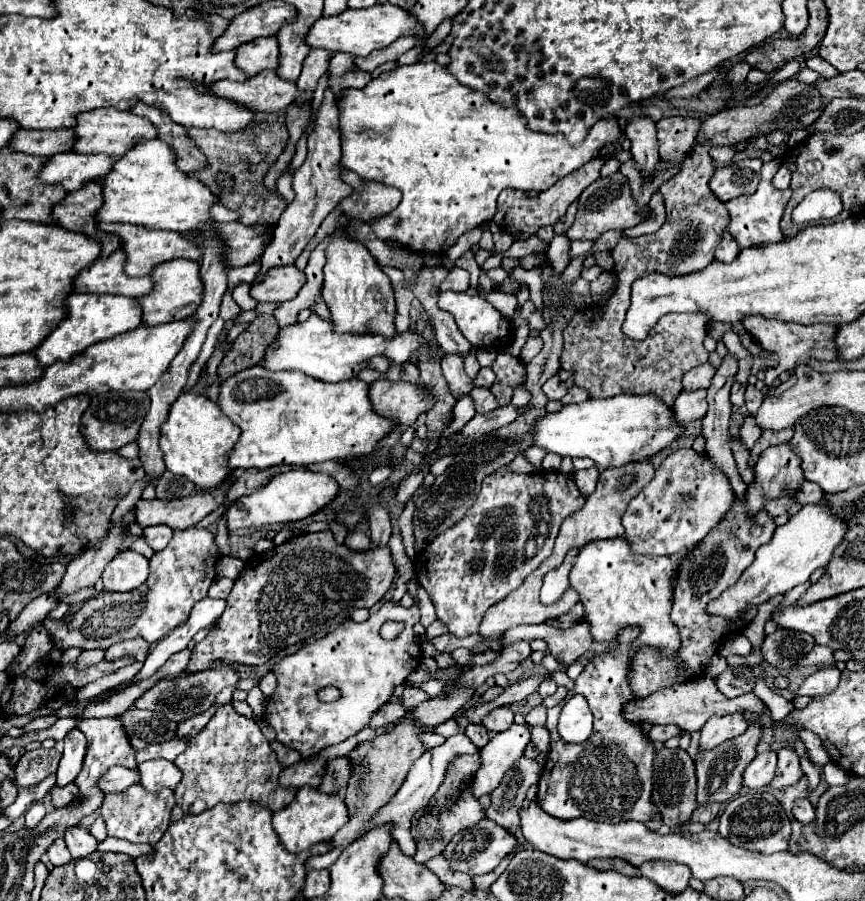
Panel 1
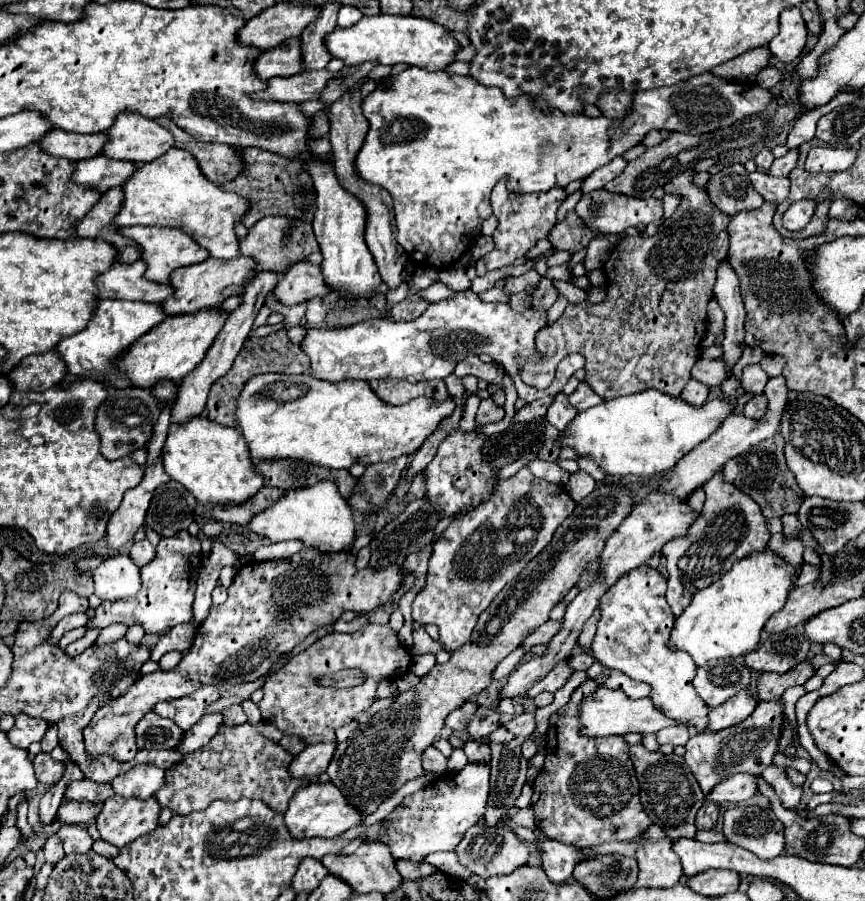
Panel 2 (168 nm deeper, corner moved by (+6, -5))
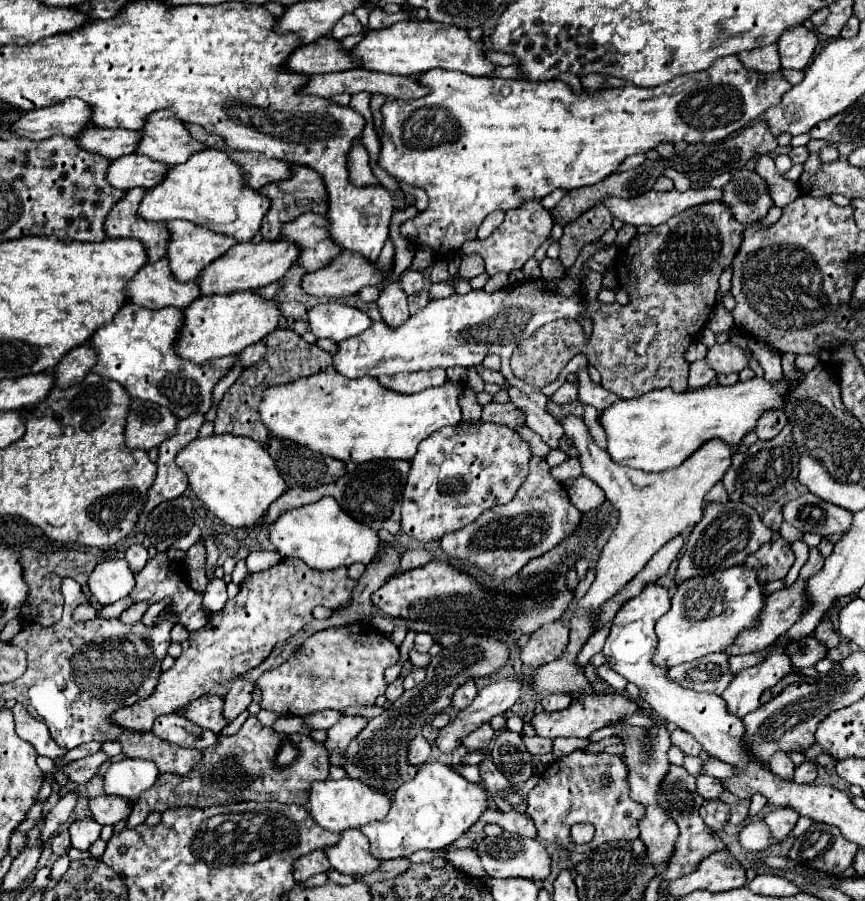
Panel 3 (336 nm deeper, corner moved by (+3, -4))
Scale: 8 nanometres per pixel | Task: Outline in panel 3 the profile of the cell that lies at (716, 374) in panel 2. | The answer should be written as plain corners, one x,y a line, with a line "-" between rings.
729,341
723,345
715,343
705,359
715,373
739,373
747,367
747,357
743,355
743,351

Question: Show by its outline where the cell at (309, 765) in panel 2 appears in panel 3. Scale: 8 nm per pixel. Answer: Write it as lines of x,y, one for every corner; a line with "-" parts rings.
345,715
337,725
333,725
329,731
327,731
327,739
323,741
323,747
333,753
335,749
343,751
349,741
367,725
367,719
365,717
359,717
359,715

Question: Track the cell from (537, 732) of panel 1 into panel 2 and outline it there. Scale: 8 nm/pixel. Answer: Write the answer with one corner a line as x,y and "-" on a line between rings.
534,712
514,716
512,720
508,720
502,726
506,726
516,738
526,738
526,736
530,736
534,732

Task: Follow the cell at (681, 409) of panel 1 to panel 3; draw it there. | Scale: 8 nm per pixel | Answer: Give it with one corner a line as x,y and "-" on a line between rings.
705,359
693,361
691,363
691,371
689,371
689,389
703,389
703,387
707,387
715,379
715,375
717,373
705,363

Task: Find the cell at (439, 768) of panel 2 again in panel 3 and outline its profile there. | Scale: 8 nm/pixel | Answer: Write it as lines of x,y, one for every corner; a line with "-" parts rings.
415,737
409,745
409,763
421,767
431,759
431,753
433,753
433,747
429,745
429,741
425,737

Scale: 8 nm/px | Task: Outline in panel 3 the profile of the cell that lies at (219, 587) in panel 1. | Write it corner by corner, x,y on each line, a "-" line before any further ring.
213,579
207,589
205,589
205,595
203,595
203,605
209,609
209,611
219,611
223,609
227,601
227,587
225,587
225,581
223,579

